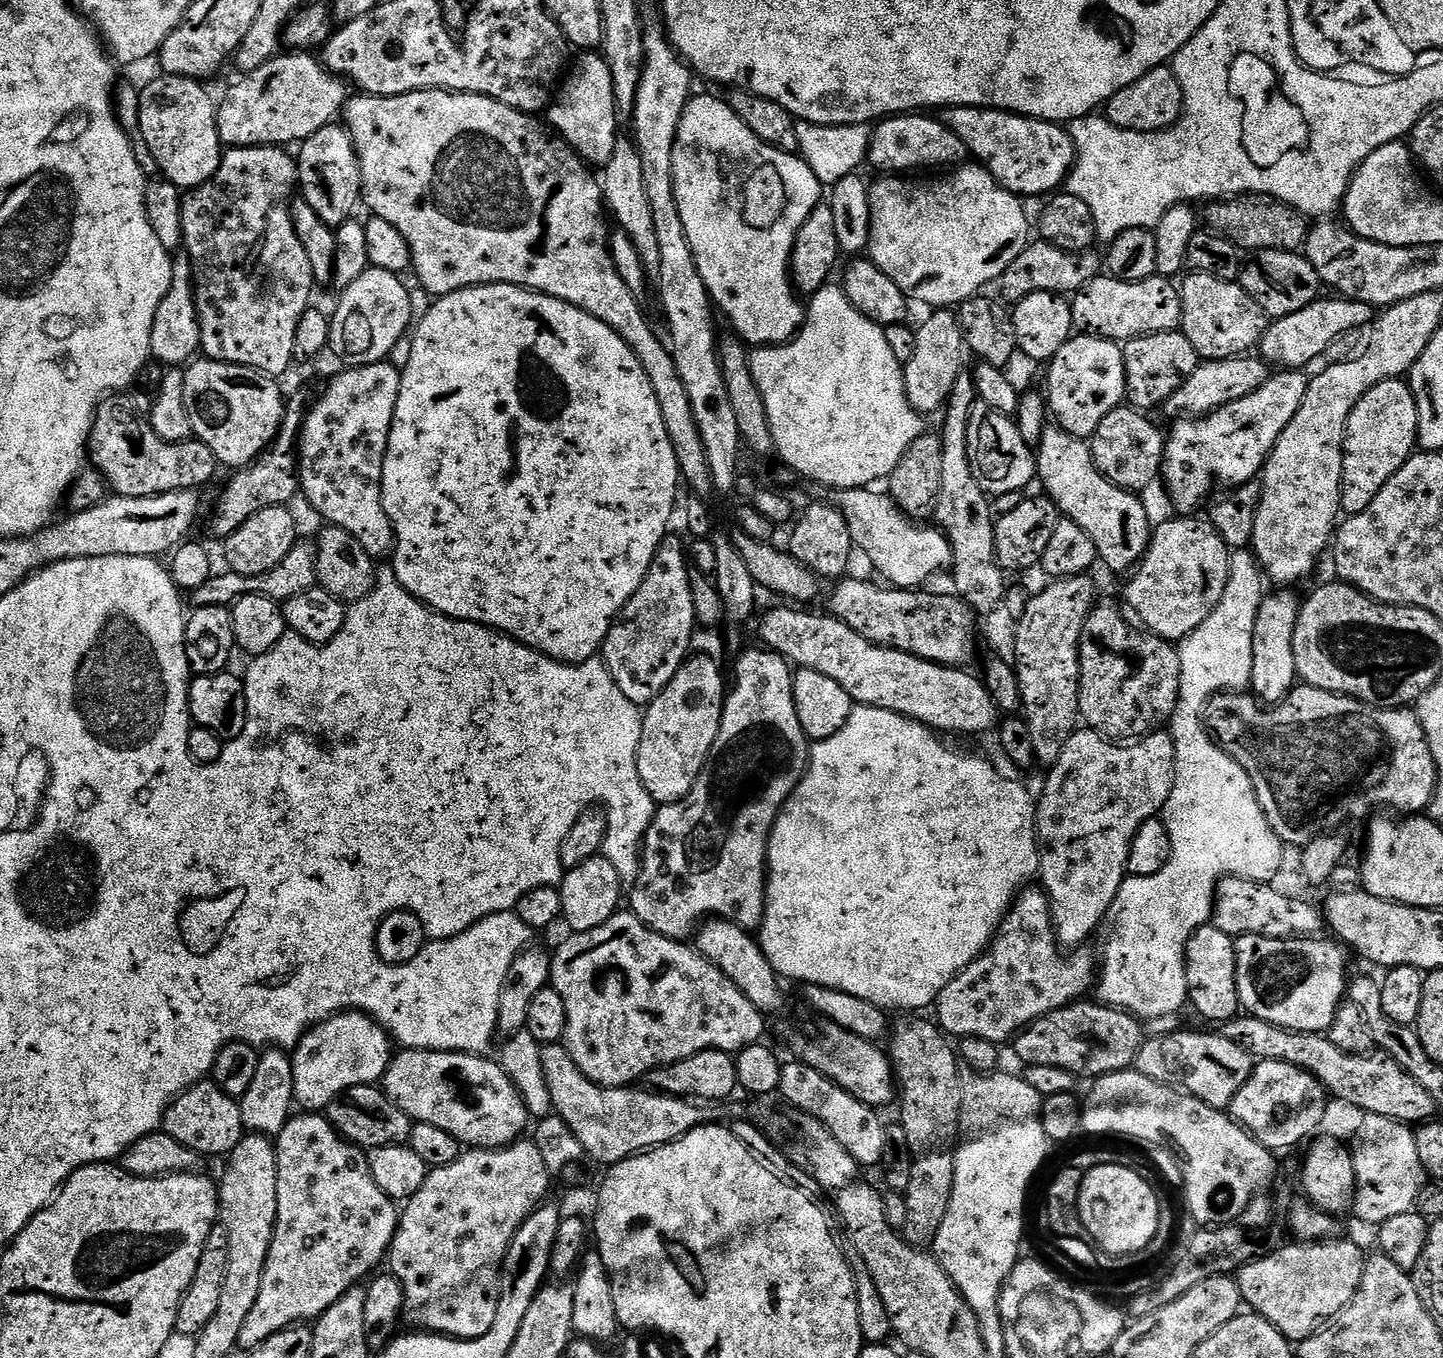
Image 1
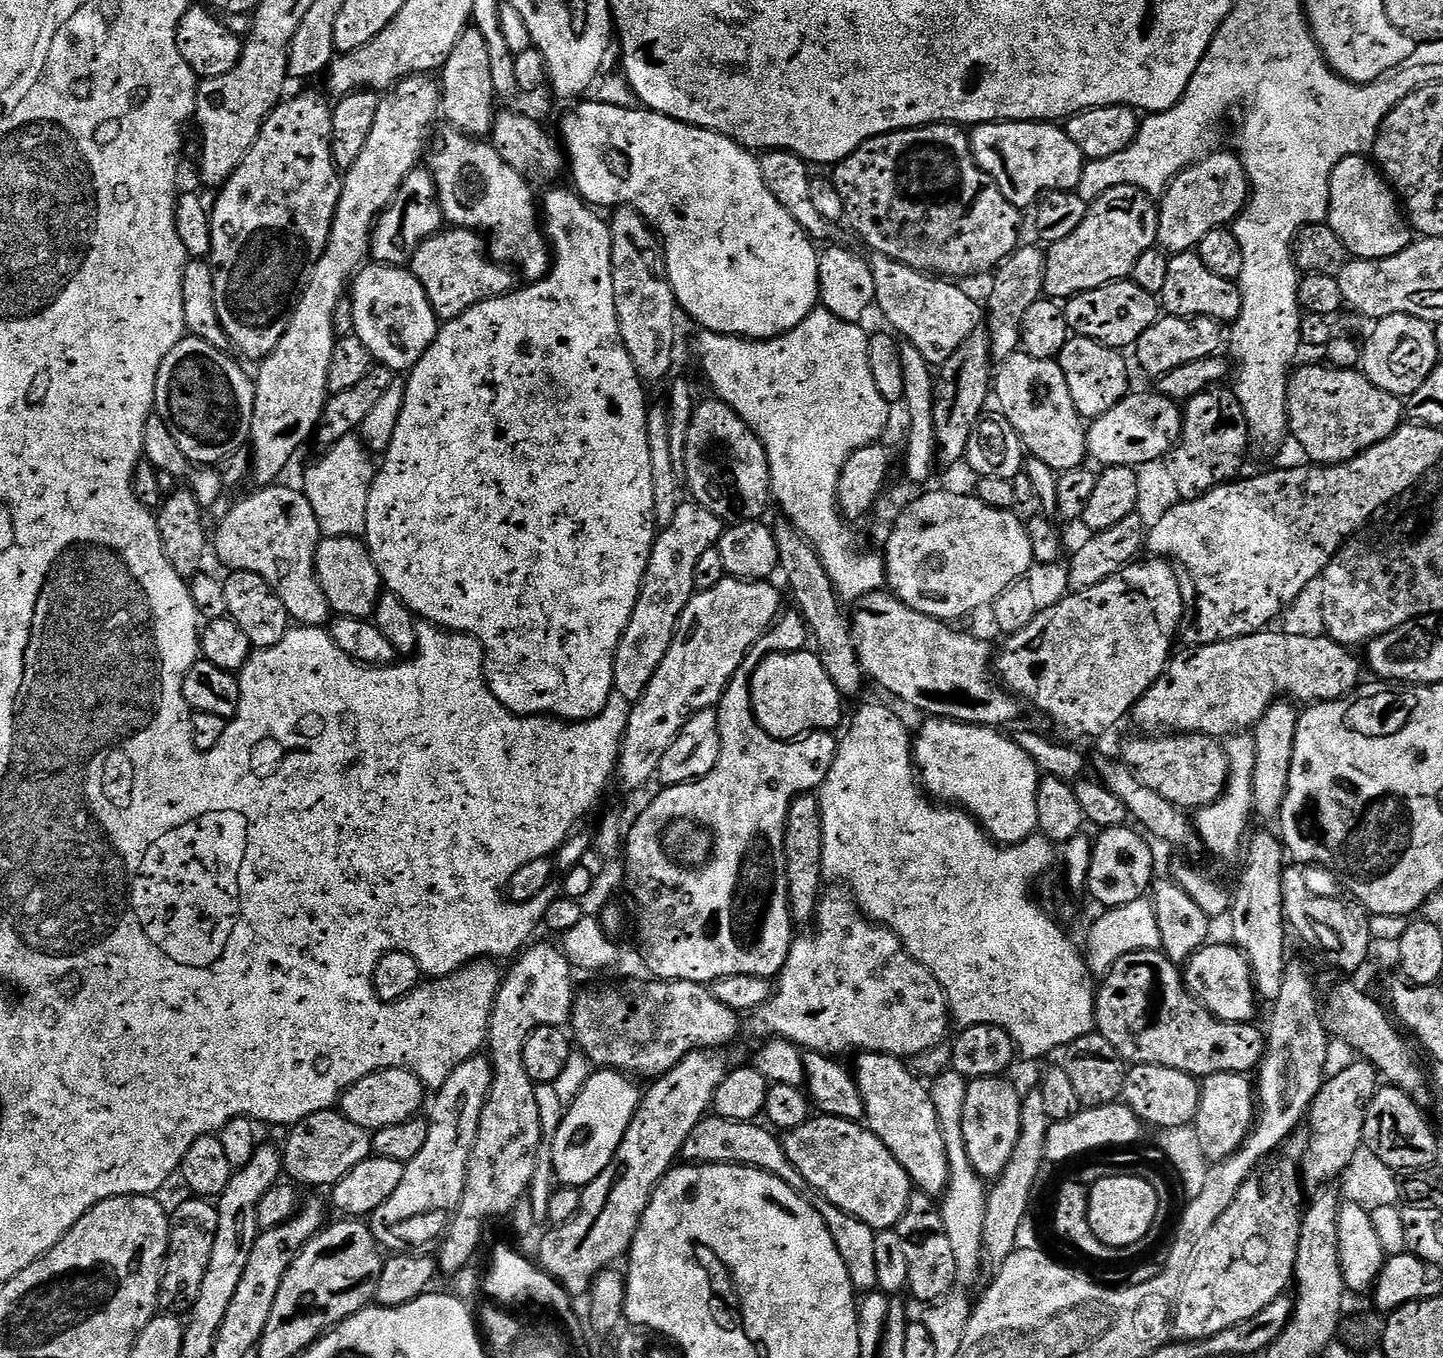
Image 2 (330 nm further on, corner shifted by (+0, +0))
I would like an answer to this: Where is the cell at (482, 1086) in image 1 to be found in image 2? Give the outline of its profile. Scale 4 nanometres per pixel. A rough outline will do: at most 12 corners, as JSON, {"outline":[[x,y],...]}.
{"outline":[[383,1068],[344,1089],[338,1110],[369,1130],[421,1115],[424,1083]]}

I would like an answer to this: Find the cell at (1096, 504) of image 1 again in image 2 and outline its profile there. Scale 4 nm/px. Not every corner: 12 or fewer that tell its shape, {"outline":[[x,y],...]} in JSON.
{"outline":[[1022,350],[994,400],[1028,456],[1085,467],[1086,420],[1055,359]]}

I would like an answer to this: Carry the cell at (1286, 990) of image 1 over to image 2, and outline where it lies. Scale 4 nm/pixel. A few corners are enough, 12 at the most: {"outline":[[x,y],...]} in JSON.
{"outline":[[1207,943],[1182,975],[1218,1019],[1250,1024],[1258,997],[1239,948]]}

